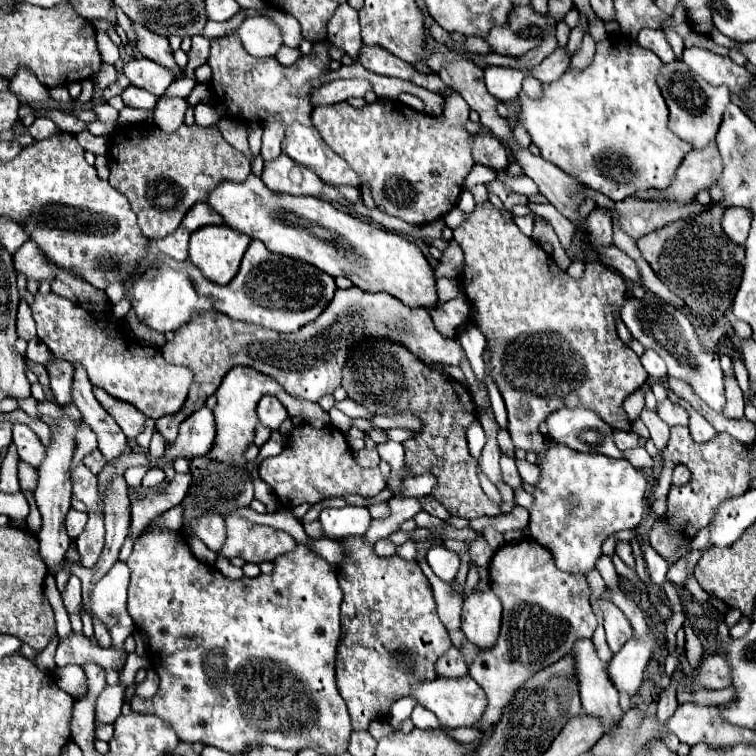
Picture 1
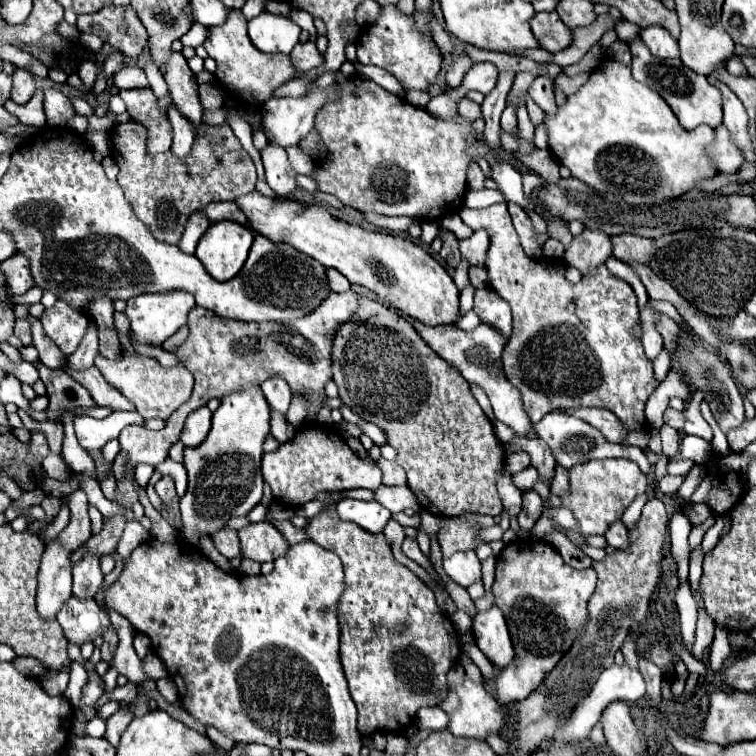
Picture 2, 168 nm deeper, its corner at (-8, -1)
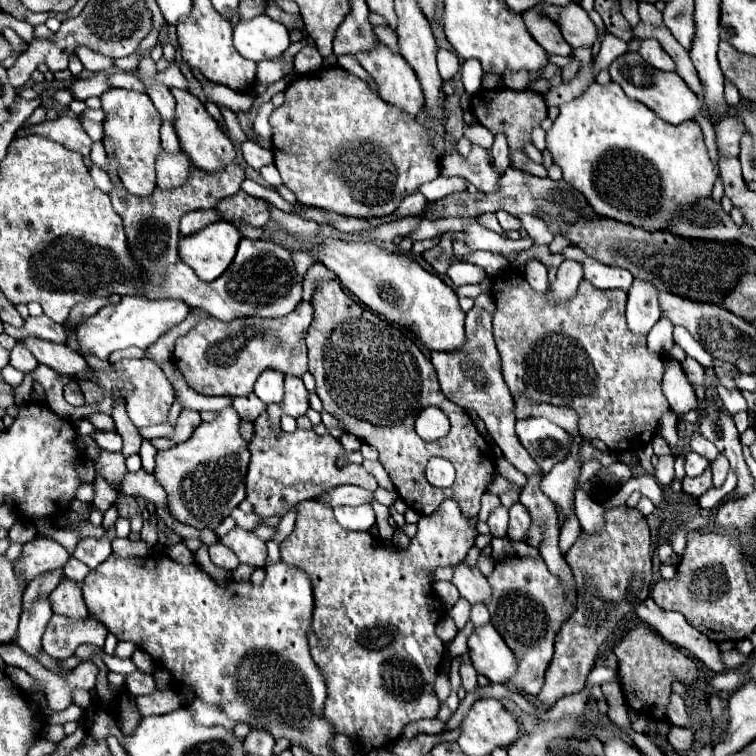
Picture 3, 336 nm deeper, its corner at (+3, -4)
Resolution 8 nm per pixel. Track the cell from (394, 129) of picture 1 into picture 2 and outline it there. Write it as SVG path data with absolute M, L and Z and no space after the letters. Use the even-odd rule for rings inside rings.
M349 79L349 81L343 81L343 97L341 101L337 101L335 105L325 105L321 109L321 113L315 117L315 129L319 131L323 143L327 145L329 149L329 159L323 161L319 167L317 167L317 175L313 177L319 185L319 189L323 193L331 193L335 195L341 203L361 211L361 213L367 213L367 211L373 211L373 213L379 213L379 215L405 215L405 217L411 217L411 219L417 219L417 221L439 221L443 219L445 215L451 215L455 211L459 211L459 207L463 205L465 201L465 193L467 193L467 169L469 165L477 163L477 157L483 157L489 165L497 165L499 163L499 157L493 153L491 147L485 145L485 141L481 141L473 129L473 121L471 119L465 119L465 117L455 117L455 119L439 119L439 117L433 117L429 111L425 109L419 109L411 103L407 103L403 97L397 97L389 91L385 91L383 87L379 87L377 83L373 81L361 81L361 79Z

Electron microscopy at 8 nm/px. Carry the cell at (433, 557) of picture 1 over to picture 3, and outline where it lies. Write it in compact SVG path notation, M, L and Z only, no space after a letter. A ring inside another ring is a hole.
M466 564L456 566L452 584L458 588L460 596L466 598L470 604L478 604L478 602L488 604L492 598L490 584L478 568L468 568Z

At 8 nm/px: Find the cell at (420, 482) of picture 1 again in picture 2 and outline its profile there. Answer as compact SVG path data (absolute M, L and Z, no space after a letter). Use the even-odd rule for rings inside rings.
M381 485L375 491L375 501L385 505L391 513L399 513L399 511L405 511L405 509L413 509L415 513L419 513L417 497L415 497L415 493L407 485L403 485L403 487Z

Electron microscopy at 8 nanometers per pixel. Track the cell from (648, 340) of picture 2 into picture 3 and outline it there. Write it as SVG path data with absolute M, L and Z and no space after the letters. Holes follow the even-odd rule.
M634 280L628 290L628 306L626 306L628 328L636 334L648 334L650 328L660 318L658 306L658 290L646 280Z

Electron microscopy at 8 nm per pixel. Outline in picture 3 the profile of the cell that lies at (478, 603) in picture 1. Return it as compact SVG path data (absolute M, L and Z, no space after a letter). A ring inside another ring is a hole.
M492 624L476 628L468 638L468 654L478 674L484 674L492 684L506 684L518 668L514 652L500 640Z

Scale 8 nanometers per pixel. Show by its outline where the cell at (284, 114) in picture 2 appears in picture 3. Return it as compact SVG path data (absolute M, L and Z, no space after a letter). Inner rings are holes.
M266 102L262 108L260 108L260 112L258 112L258 118L256 118L256 122L254 122L254 132L260 136L260 138L270 138L272 136L272 126L270 126L270 122L268 122L268 116L270 116L270 112L274 110L274 106L270 104L270 102Z

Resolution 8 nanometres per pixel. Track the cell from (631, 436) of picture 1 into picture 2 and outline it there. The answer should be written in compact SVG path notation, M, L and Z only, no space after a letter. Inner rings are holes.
M569 409L565 413L571 413L575 417L583 417L587 423L595 425L611 443L623 443L627 439L627 429L623 423L615 417L615 413L607 409Z

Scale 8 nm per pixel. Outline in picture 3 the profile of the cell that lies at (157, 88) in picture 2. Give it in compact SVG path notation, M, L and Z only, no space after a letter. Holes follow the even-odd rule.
M168 122L162 124L162 146L164 146L164 150L170 152L170 154L174 154L180 150L178 136L176 136L172 124L168 124Z

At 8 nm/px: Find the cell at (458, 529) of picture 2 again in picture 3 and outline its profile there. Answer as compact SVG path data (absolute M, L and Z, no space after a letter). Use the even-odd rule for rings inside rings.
M318 500L296 504L296 526L280 544L280 558L286 564L304 570L312 582L312 632L316 634L318 644L308 646L328 688L324 718L334 726L336 734L344 734L354 742L368 740L374 748L388 748L402 736L406 724L422 718L436 718L440 702L434 694L434 680L444 660L444 644L436 636L434 626L442 618L444 606L432 588L434 570L460 564L476 536L476 528L470 528L468 518L460 516L460 508L454 500L444 500L434 514L422 516L416 536L404 550L390 550L368 532L340 528L334 512Z

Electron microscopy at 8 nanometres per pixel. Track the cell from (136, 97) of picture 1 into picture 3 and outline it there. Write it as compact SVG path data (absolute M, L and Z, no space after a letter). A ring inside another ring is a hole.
M110 88L100 96L100 100L102 100L102 110L106 114L102 122L104 136L112 138L114 142L114 160L124 188L140 198L150 196L156 188L154 166L158 156L162 154L162 144L160 144L162 116L156 112L150 96L144 92Z

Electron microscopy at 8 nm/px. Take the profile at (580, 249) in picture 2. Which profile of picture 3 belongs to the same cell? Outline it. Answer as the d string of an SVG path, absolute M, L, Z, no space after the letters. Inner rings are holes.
M564 260L558 268L556 280L548 284L546 296L556 304L564 302L576 294L580 280L582 280L582 264L578 264L574 260Z

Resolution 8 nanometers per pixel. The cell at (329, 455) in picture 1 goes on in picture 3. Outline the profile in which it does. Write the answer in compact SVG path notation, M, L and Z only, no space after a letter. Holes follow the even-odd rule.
M266 412L254 420L254 438L248 444L248 450L252 456L246 474L246 500L252 502L254 512L262 518L284 516L296 502L312 500L334 486L356 484L370 492L378 488L374 476L370 476L364 466L348 462L340 468L336 464L342 454L342 444L336 438L330 434L318 436L312 430L274 432Z

